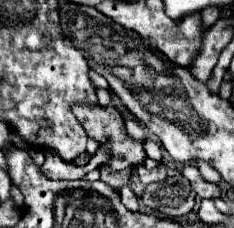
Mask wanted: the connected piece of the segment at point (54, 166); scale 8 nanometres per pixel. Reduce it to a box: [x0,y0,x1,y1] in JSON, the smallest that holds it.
[42,151,90,179]

